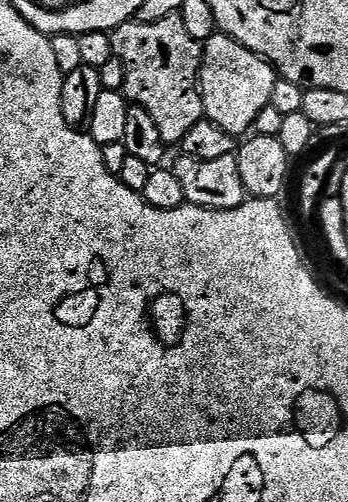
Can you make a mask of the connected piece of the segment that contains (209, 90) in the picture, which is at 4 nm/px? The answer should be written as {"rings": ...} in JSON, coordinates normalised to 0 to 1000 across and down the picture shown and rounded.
{"rings":[[[621,68],[583,88],[572,183],[583,191],[592,237],[624,243],[635,259],[658,259],[658,267],[681,275],[718,265],[733,237],[770,221],[793,157],[790,137],[753,112],[678,84],[667,72]]]}

